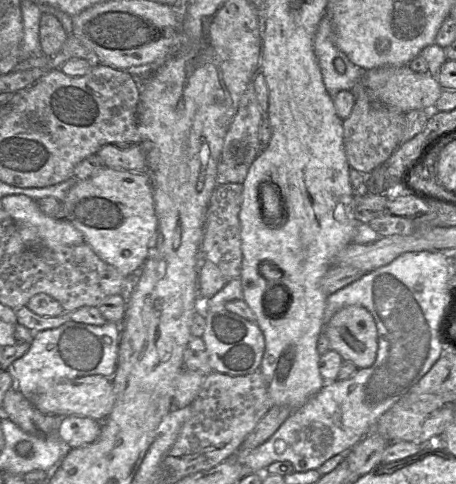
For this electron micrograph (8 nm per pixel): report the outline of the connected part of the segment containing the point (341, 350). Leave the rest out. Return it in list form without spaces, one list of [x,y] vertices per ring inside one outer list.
[[[363,306],[342,308],[323,327],[323,332],[329,339],[330,350],[336,351],[344,361],[352,362],[358,369],[368,368],[374,363],[378,351],[378,330],[373,315]]]

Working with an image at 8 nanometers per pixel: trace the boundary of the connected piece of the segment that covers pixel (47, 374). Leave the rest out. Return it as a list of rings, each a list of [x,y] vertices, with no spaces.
[[[70,320],[57,328],[34,332],[30,348],[9,366],[8,371],[14,378],[15,387],[31,403],[34,403],[36,397],[64,380],[89,375],[102,375],[112,378],[117,368],[120,334],[121,327],[118,323],[107,321],[102,326],[95,326]]]

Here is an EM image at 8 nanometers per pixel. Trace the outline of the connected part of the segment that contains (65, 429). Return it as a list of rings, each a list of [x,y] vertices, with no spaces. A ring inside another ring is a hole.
[[[71,415],[59,419],[58,435],[65,447],[81,447],[94,442],[101,433],[101,421]]]

